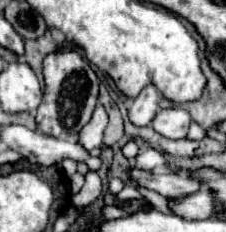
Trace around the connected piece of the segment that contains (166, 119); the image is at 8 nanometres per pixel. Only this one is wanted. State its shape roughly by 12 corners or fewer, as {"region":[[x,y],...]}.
{"region":[[181,107],[161,109],[151,127],[185,139],[191,117]]}

